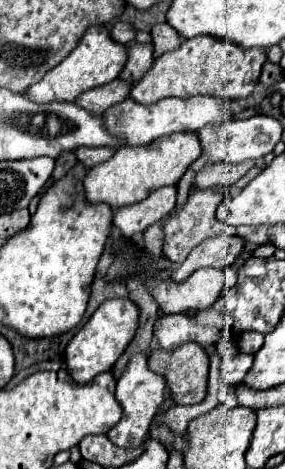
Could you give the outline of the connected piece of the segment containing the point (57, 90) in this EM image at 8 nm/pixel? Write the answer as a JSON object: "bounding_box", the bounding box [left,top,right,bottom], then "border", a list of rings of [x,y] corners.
{"bounding_box":[25,25,127,103],"border":[[[103,25],[89,27],[77,47],[51,71],[43,75],[41,81],[33,83],[27,91],[25,97],[35,101],[35,103],[51,103],[51,101],[75,101],[81,93],[105,85],[111,79],[117,79],[123,65],[127,61],[127,51],[123,45],[115,43],[109,39],[109,29]]]}

